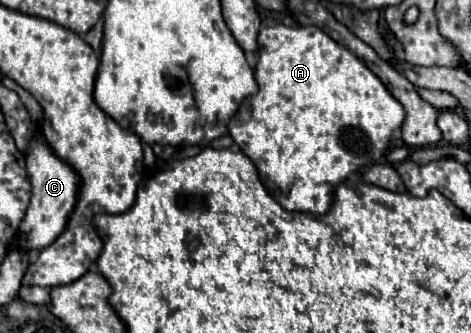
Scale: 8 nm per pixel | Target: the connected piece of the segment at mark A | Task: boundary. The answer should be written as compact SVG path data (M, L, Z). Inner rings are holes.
M265 27L259 31L257 45L259 61L255 65L255 81L259 91L249 99L253 107L251 121L243 121L243 111L237 111L229 119L227 131L239 149L251 157L267 193L271 193L283 209L323 215L331 207L333 191L343 179L385 155L391 133L401 127L405 111L359 57L319 27Z

